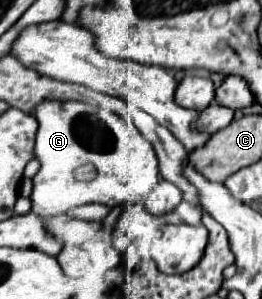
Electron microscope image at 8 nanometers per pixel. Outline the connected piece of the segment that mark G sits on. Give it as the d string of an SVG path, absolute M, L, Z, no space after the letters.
M44 100L32 116L38 120L34 154L42 164L30 196L34 214L50 218L92 202L110 208L122 202L138 202L160 182L152 144L120 114L76 100Z

